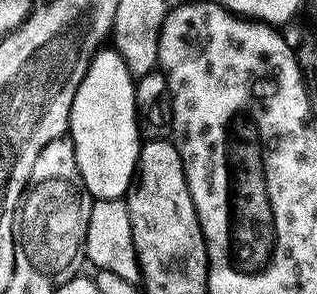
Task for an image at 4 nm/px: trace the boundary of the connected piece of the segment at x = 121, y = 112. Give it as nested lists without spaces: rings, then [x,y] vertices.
[[[105,61],[93,67],[81,86],[77,98],[77,108],[73,111],[71,130],[73,132],[73,156],[77,162],[79,173],[87,185],[90,195],[94,197],[117,197],[125,190],[133,172],[133,162],[137,156],[139,140],[133,132],[130,88],[126,86],[124,78],[112,62]]]

